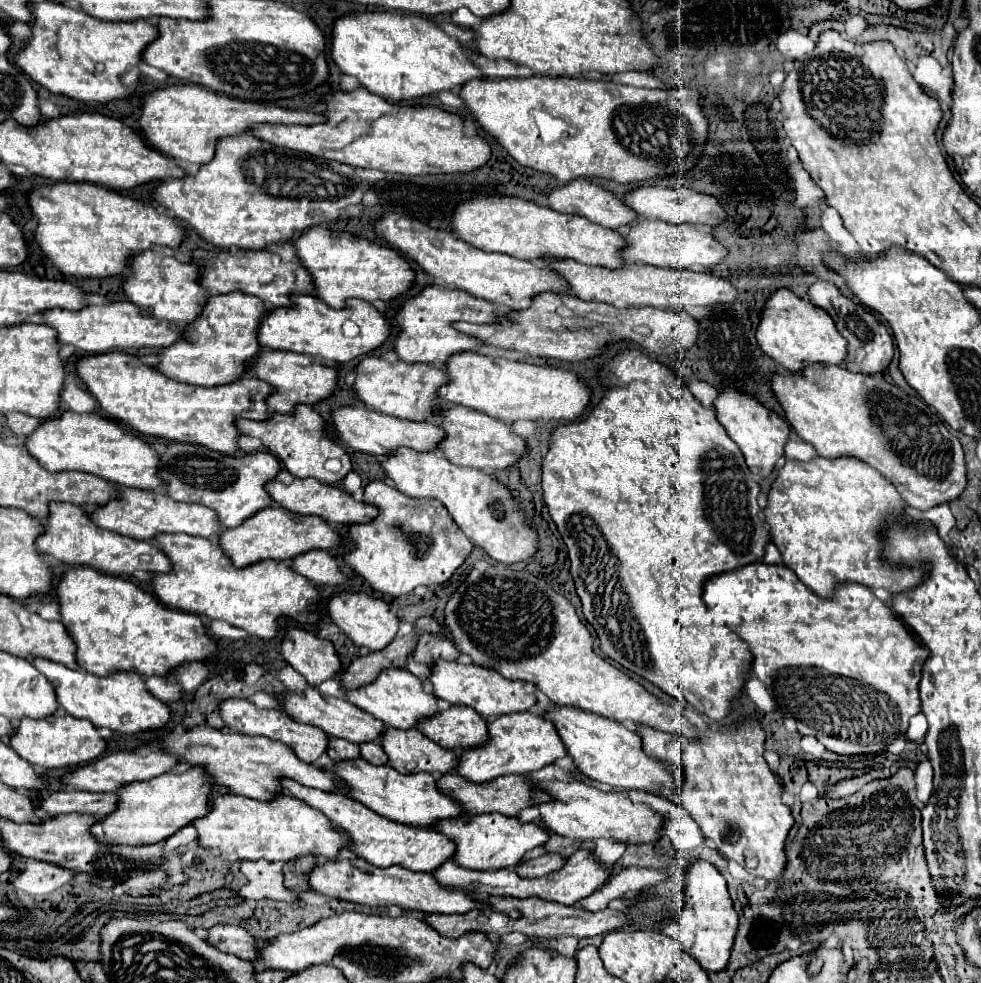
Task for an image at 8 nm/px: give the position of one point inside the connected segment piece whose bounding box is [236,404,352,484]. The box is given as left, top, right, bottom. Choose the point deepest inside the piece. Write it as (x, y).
(300, 440)

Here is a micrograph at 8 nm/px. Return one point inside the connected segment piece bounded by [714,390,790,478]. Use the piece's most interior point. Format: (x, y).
(761, 434)

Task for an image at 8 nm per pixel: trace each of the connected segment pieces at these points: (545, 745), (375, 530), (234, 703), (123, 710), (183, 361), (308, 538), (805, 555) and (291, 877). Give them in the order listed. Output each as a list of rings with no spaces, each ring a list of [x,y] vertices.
[[[516,712],[508,716],[498,716],[488,722],[488,740],[480,746],[460,750],[460,766],[456,774],[472,782],[494,780],[504,774],[528,774],[552,764],[556,758],[566,756],[566,748],[550,720],[534,712]]]
[[[372,480],[364,488],[364,504],[376,506],[378,516],[368,524],[348,526],[352,548],[344,552],[344,562],[378,592],[402,596],[420,584],[442,584],[472,552],[472,542],[440,500],[408,498],[386,482]]]
[[[230,698],[220,702],[220,716],[226,722],[226,726],[230,726],[232,730],[240,732],[240,734],[248,734],[248,736],[266,736],[270,740],[278,740],[284,742],[286,746],[290,746],[294,750],[294,754],[304,760],[304,762],[316,762],[316,758],[326,750],[328,746],[328,736],[310,724],[300,724],[294,722],[292,718],[288,718],[286,714],[282,714],[280,710],[260,710],[256,708],[254,702],[244,700],[244,698]]]
[[[32,658],[32,666],[52,682],[58,706],[62,710],[66,710],[70,716],[86,718],[94,726],[104,726],[118,734],[136,734],[140,730],[158,730],[170,718],[168,706],[146,690],[140,674],[120,672],[100,678],[84,670],[72,670],[56,662],[48,662],[46,658]]]
[[[240,290],[232,294],[210,294],[206,306],[202,306],[202,314],[186,324],[180,340],[172,346],[160,348],[160,364],[154,368],[166,378],[198,386],[216,386],[238,380],[248,358],[252,358],[260,348],[256,328],[266,314],[264,310],[266,306],[262,300],[246,296]]]
[[[270,506],[254,516],[246,518],[240,526],[236,528],[226,528],[220,532],[218,538],[220,548],[224,554],[232,560],[236,568],[248,566],[258,560],[290,560],[302,552],[308,552],[312,548],[322,548],[330,550],[340,544],[340,536],[318,516],[302,516],[302,514],[292,514],[290,510],[284,510],[280,506]]]
[[[816,456],[808,462],[786,460],[768,492],[764,520],[770,526],[770,540],[778,546],[784,564],[818,596],[830,598],[838,582],[858,582],[868,588],[884,588],[896,594],[918,586],[924,576],[922,566],[890,566],[880,560],[880,530],[886,524],[884,518],[898,516],[904,508],[906,502],[900,498],[896,488],[872,470],[872,466],[858,458]]]
[[[306,856],[306,858],[296,858],[292,862],[284,864],[284,884],[294,890],[296,894],[306,892],[308,890],[308,880],[306,874],[310,872],[310,868],[322,864],[324,858],[316,858],[316,856]]]

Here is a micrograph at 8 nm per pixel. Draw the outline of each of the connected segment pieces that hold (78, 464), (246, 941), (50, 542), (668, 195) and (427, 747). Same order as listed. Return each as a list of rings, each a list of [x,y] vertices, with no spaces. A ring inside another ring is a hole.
[[[64,410],[60,416],[44,420],[32,434],[26,436],[24,448],[50,472],[80,470],[106,478],[118,486],[132,486],[144,490],[162,490],[156,476],[160,460],[158,454],[136,434],[122,430],[114,420],[98,412],[78,414]]]
[[[216,924],[208,928],[208,938],[212,946],[216,946],[222,952],[236,954],[242,960],[254,960],[256,958],[256,938],[250,936],[242,926],[232,924]]]
[[[50,502],[48,518],[44,518],[44,532],[36,540],[38,552],[50,556],[68,566],[90,566],[104,574],[112,576],[128,576],[134,570],[144,572],[168,572],[170,564],[164,552],[150,542],[138,542],[128,536],[120,536],[116,532],[104,530],[96,526],[82,506],[70,502]]]
[[[640,186],[640,188],[624,192],[622,202],[628,208],[632,208],[640,218],[664,220],[664,222],[672,222],[672,224],[700,222],[700,224],[706,224],[706,226],[718,226],[724,218],[724,212],[718,206],[718,200],[714,196],[700,194],[700,192],[694,192],[690,188],[674,190],[674,188],[662,188],[662,186]]]
[[[384,728],[380,746],[388,754],[388,762],[402,774],[412,772],[452,772],[458,756],[426,738],[418,728],[392,730]]]

